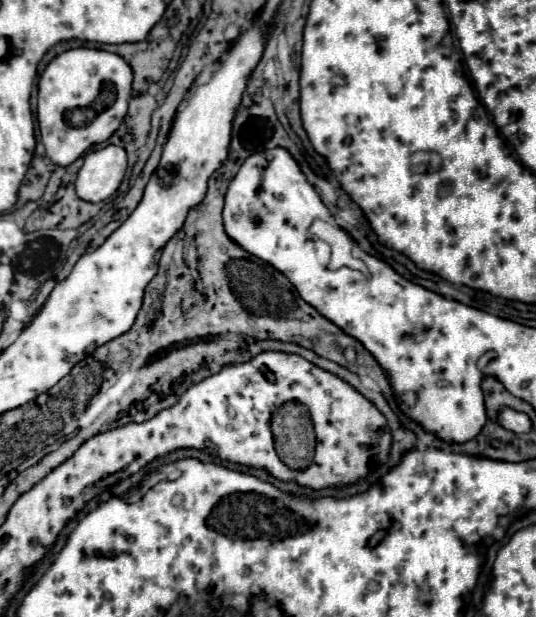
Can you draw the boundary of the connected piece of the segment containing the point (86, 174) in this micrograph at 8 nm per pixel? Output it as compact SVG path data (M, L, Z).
M121 146L89 152L77 174L75 190L85 202L103 202L117 192L127 174L127 154Z

